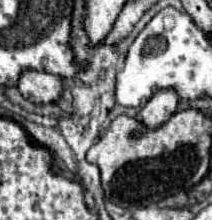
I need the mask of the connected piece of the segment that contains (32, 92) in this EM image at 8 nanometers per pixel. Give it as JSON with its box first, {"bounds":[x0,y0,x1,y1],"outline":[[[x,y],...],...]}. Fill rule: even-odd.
{"bounds":[17,70,63,104],"outline":[[[23,70],[17,88],[23,94],[23,98],[35,104],[53,104],[63,92],[59,76],[37,70]]]}

